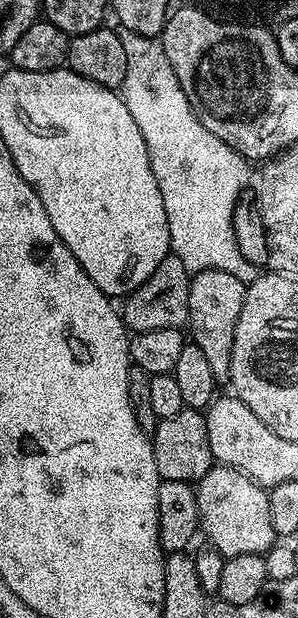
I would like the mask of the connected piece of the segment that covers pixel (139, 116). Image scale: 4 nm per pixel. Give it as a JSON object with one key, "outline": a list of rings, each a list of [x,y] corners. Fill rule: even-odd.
{"outline":[[[124,29],[118,31],[118,36],[121,40],[121,45],[125,48],[125,60],[127,61],[125,80],[121,87],[121,97],[129,108],[129,112],[133,116],[137,128],[141,128],[141,136],[145,136],[145,148],[149,148],[149,164],[153,164],[153,176],[157,176],[157,188],[161,188],[161,200],[165,204],[165,216],[169,220],[170,253],[175,254],[177,260],[181,260],[181,264],[185,264],[185,268],[189,272],[220,270],[221,272],[230,272],[232,276],[237,276],[237,280],[241,280],[244,284],[257,280],[261,273],[260,267],[255,267],[254,264],[243,255],[242,248],[235,243],[234,222],[235,201],[238,200],[239,193],[246,188],[247,181],[249,181],[250,178],[252,181],[253,178],[252,163],[248,161],[248,159],[242,158],[233,148],[229,148],[229,144],[225,144],[225,140],[217,140],[217,136],[213,136],[213,132],[209,132],[209,128],[205,128],[205,124],[201,124],[201,120],[197,120],[197,116],[193,112],[193,108],[189,104],[189,100],[185,96],[181,84],[177,80],[177,72],[173,72],[173,64],[169,64],[169,56],[165,56],[165,48],[158,37],[150,38],[149,36],[141,36],[137,32]]]}

